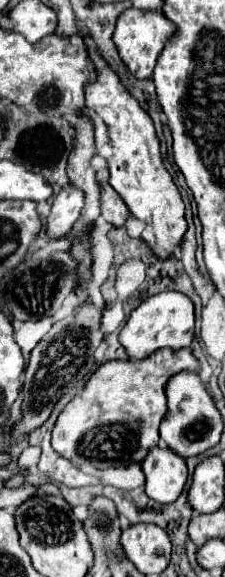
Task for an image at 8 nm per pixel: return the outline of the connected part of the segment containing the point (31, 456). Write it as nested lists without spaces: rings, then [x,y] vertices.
[[[27,446],[27,448],[21,452],[21,456],[19,456],[19,460],[17,460],[17,466],[27,470],[27,468],[33,468],[37,462],[39,462],[39,448]]]

